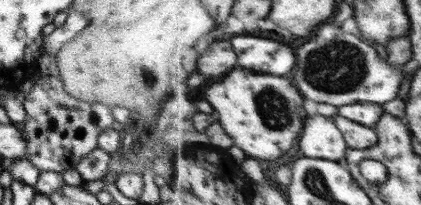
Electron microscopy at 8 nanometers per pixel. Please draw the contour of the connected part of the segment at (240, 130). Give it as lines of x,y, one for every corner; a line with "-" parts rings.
242,68
232,70
220,82
216,80
218,78
198,86
195,90
216,108
216,113
220,114
219,123
234,140
234,144
246,152
247,157
278,160
296,144
304,128
304,104
308,102
305,96
300,96
299,89
292,84
292,80
273,74
252,74

